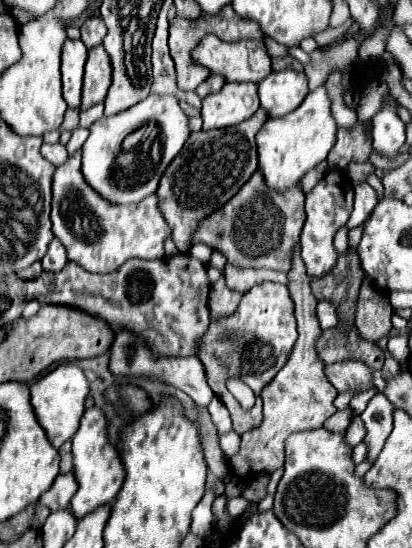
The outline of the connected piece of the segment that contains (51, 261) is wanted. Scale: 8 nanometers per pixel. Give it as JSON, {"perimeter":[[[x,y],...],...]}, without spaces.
{"perimeter":[[[57,238],[49,244],[49,250],[47,250],[47,254],[43,256],[41,264],[43,264],[43,270],[49,270],[49,272],[59,272],[59,270],[67,264],[65,246],[63,246]]]}

